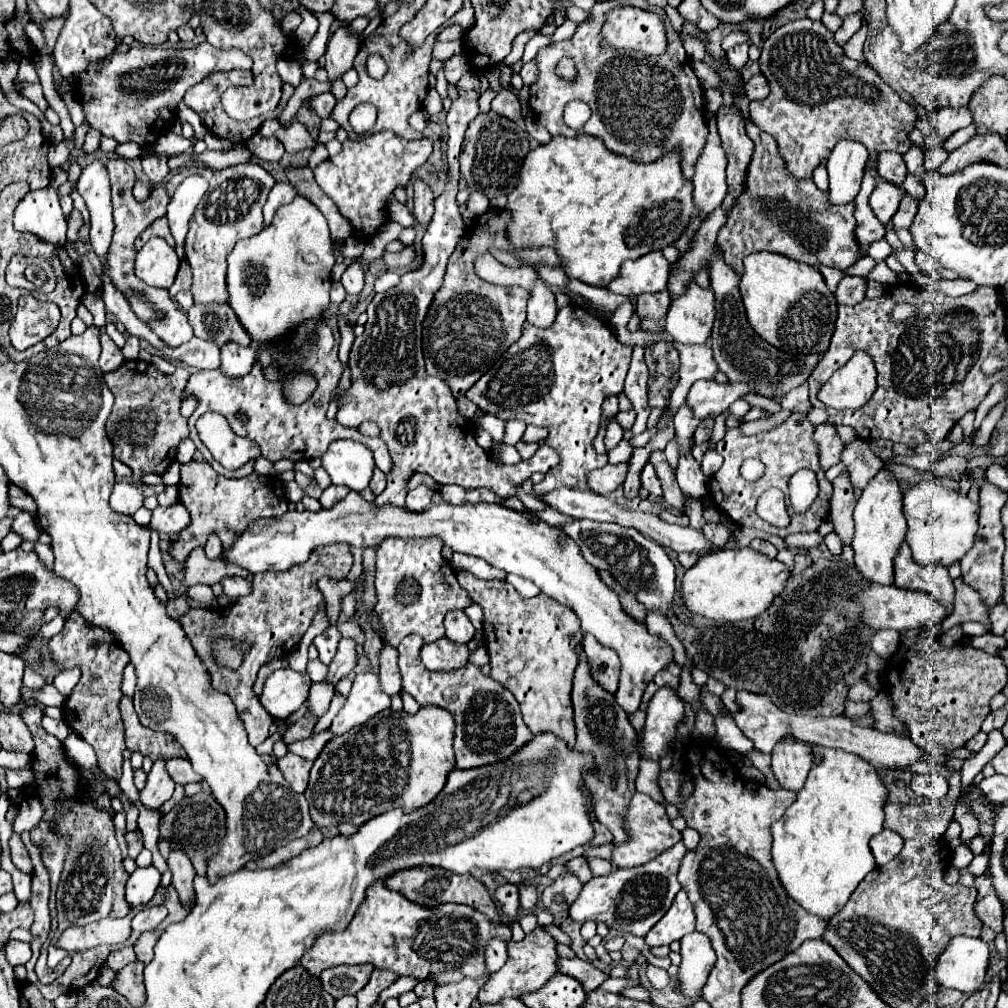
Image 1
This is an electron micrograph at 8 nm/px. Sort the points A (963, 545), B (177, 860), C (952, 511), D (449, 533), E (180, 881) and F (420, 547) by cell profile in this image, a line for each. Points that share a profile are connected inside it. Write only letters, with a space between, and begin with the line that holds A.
A C
B E
D
F

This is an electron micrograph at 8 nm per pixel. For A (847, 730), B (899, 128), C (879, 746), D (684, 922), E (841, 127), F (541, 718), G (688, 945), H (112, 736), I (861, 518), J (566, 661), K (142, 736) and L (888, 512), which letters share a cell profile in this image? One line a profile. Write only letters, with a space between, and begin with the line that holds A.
A C
B E
D
F J
G
H
I L
K

